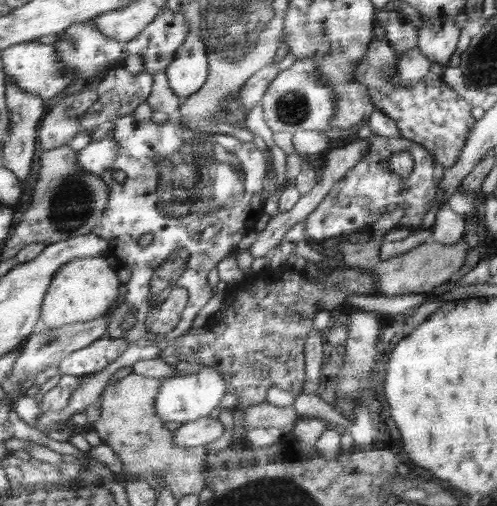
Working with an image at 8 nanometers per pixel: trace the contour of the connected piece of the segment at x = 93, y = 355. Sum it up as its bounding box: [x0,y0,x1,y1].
[59,335,130,376]

